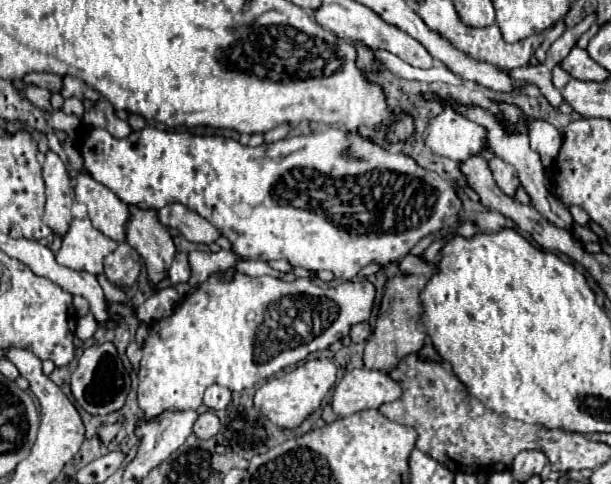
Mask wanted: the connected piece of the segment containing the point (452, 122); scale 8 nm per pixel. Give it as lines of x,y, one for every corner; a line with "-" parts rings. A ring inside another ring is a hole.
444,108
428,122
424,144
434,154
460,162
482,152
486,146
486,132
476,122
456,114
452,108

